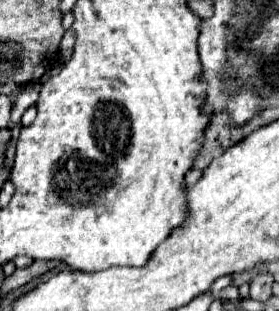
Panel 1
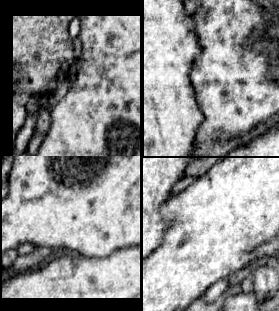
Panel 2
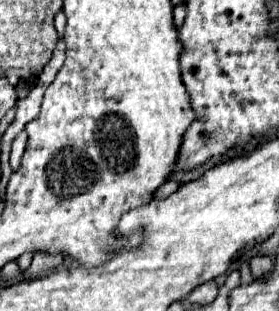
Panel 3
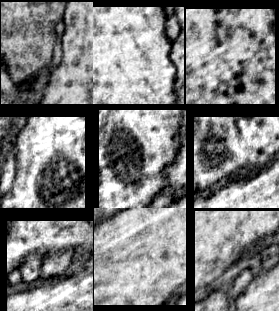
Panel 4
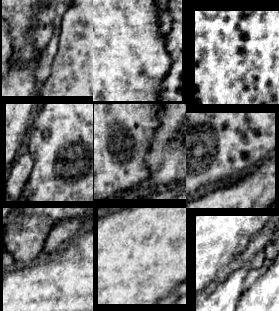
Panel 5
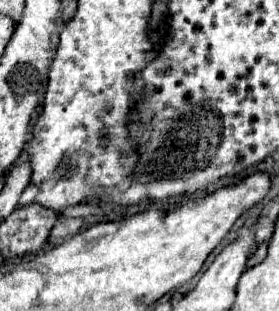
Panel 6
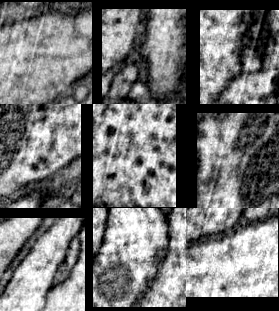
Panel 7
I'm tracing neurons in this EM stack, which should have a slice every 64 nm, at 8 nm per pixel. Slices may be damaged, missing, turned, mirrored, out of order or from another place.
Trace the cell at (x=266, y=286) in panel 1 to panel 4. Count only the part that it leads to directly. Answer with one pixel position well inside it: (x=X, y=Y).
(x=270, y=257)

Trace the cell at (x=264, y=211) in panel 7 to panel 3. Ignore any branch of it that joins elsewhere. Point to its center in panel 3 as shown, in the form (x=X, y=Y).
(x=41, y=261)

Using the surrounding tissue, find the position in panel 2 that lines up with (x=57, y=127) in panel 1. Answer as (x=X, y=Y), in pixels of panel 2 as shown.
(x=70, y=142)

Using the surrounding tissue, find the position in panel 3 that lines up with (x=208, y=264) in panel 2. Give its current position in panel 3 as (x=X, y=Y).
(x=205, y=262)

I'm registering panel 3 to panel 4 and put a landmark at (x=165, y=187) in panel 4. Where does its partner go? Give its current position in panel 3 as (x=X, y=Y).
(x=159, y=181)

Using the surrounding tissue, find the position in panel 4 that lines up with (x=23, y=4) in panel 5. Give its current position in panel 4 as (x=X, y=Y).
(x=22, y=13)

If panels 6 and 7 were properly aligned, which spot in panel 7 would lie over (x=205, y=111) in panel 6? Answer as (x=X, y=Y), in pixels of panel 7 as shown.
(x=6, y=111)

